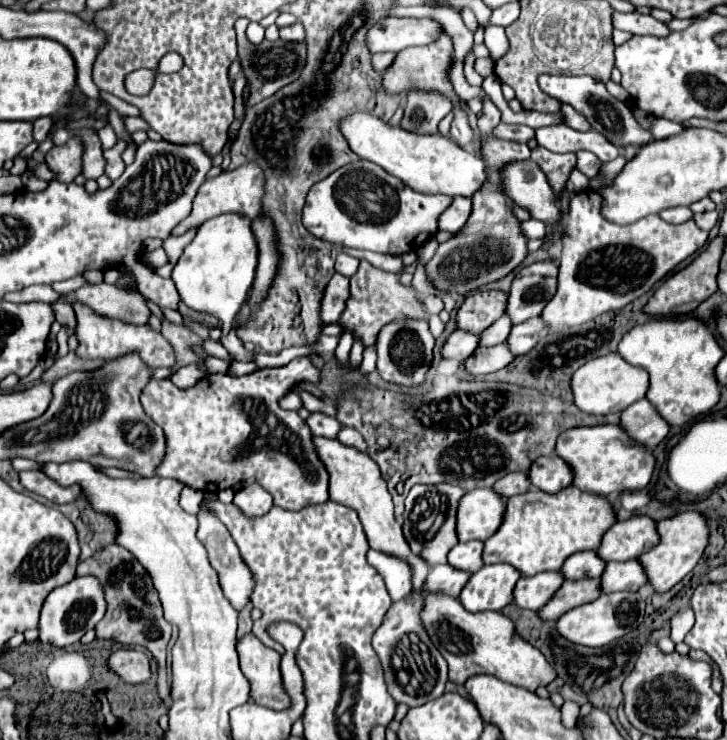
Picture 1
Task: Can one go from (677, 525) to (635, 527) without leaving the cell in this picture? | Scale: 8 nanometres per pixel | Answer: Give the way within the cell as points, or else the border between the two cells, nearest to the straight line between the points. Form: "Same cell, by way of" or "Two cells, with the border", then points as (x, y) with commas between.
Two cells, with the border (638, 559), (644, 552), (648, 552), (648, 550), (651, 550), (660, 543), (657, 521)

